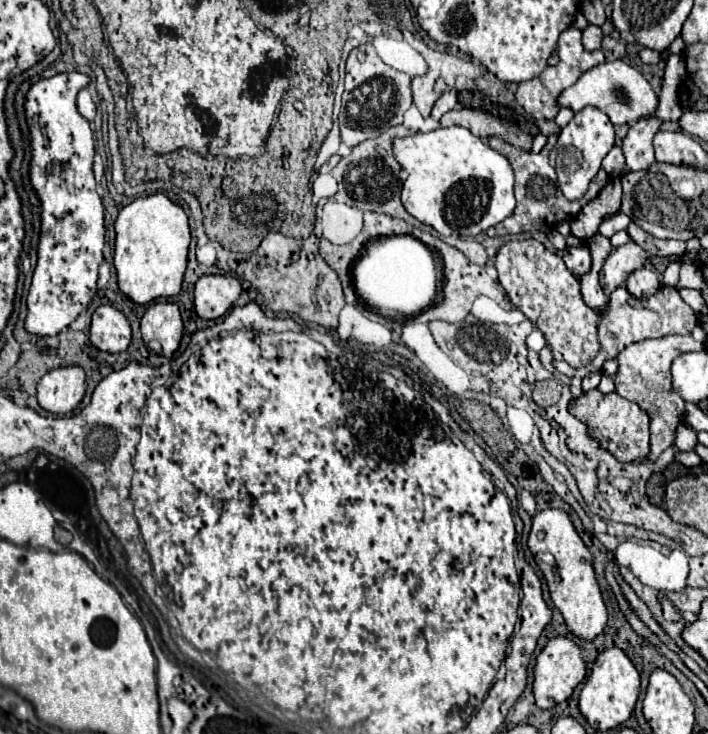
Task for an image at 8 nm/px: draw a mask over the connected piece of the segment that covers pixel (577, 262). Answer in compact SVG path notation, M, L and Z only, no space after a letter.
M578 246L578 248L570 248L564 254L564 262L566 268L576 274L576 276L584 276L590 270L590 250L586 246Z

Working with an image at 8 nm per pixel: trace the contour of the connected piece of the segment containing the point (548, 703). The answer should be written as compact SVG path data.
M552 638L544 650L538 654L536 658L536 666L534 666L534 684L532 684L532 692L536 698L536 706L542 710L548 710L564 700L568 700L574 692L574 688L584 680L586 676L586 664L580 658L580 648L574 644L574 640L570 638Z

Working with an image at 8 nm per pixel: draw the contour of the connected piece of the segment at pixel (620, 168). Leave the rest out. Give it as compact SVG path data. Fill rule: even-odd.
M614 146L614 148L606 154L606 158L602 160L602 170L604 170L604 172L608 172L608 176L610 176L610 178L616 178L616 176L620 176L620 174L626 170L622 148Z

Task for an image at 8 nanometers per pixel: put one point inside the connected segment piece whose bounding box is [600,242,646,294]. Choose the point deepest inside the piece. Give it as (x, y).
(630, 257)

